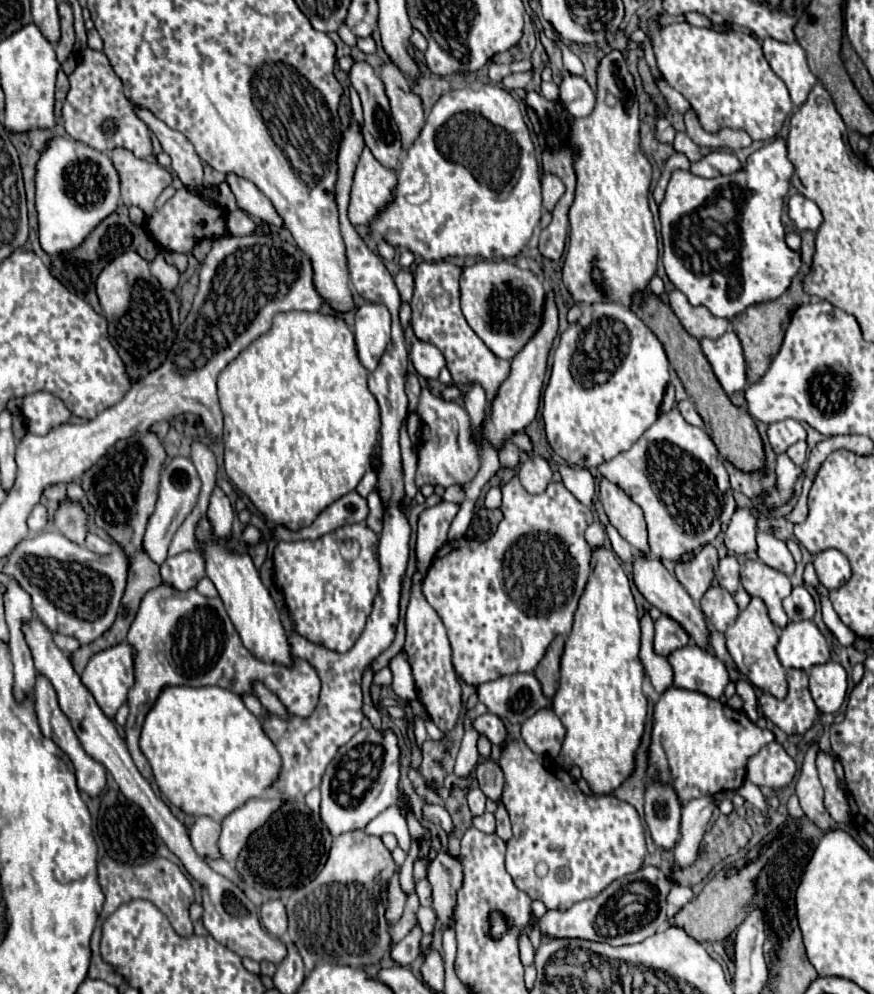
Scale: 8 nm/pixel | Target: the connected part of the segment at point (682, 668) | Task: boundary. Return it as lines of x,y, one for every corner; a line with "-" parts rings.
694,644
674,650
668,656
668,662
674,668
676,688
696,690
718,700
730,682
726,666
716,656

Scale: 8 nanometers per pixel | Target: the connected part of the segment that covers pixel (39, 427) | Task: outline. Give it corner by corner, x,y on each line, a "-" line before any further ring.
34,392
24,396
22,416
30,434
48,434
52,428
66,424
72,414
64,402
50,392

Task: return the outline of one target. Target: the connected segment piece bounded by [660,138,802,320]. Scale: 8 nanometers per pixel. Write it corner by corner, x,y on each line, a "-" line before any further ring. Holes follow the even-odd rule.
776,138
768,144
764,144
760,150
756,150
748,162
744,164
744,168
732,176
718,176
718,178
700,178
696,174
690,174
690,170
674,170
670,184
666,188
666,196
664,202
660,204
660,222
662,222
662,242
664,242
664,268
666,274
670,278
670,282
688,298
688,302
692,306
706,306
710,310
710,314
714,314
716,318
726,318
732,320
734,316
742,314
742,310
746,310
748,306
754,306
758,302
770,302
774,298
780,298
792,284
792,278
798,274
800,266
802,266
802,258
800,252
790,250
784,242
784,226
780,220
782,208
784,208
784,196
790,188
790,176
792,176
794,168
792,162
786,156
786,140
784,138
-
718,186
730,186
730,188
738,188
740,192
740,206
738,206
738,228
740,228
740,252
716,252
716,256
708,256
706,248
702,248
702,244
690,242
690,240
682,240
678,238
678,228
682,226
682,218
690,216
690,210
698,210
698,206
702,206
702,202
706,202
706,198
710,198
710,194
714,194
714,190
718,190

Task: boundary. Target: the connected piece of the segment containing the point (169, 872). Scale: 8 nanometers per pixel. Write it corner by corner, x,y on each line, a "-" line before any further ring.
102,858
98,862
98,882
102,886
102,892
106,896
106,902
102,906
102,912
98,916
94,934
90,938
90,948
92,948
92,960
90,960
90,968
88,968
88,978
102,978
102,972
98,972
98,946
100,946
100,934
102,934
102,924
104,920
116,912
118,906
122,906
124,902
130,900
148,900
154,906
158,906
158,910
170,920
172,928
180,934
180,936
190,936
192,934
192,922
188,916
188,908
194,902
194,890
192,884
188,882
188,878
184,876
184,872
172,864
166,858
158,858
152,860
148,864
140,864
140,866
126,866
120,862
114,862
112,858

